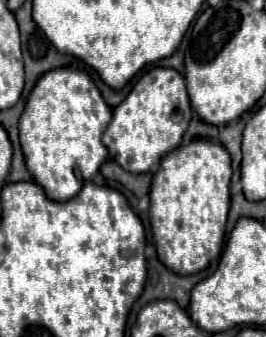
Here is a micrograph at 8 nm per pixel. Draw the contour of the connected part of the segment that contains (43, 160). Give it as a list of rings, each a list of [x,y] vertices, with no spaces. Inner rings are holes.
[[[63,66],[45,72],[37,80],[33,92],[27,98],[25,110],[19,118],[19,136],[27,168],[33,174],[35,182],[47,192],[51,200],[71,200],[71,196],[79,192],[83,182],[91,180],[93,174],[101,168],[101,164],[107,160],[107,148],[101,142],[101,134],[109,124],[109,120],[111,120],[111,108],[107,106],[107,102],[103,100],[101,92],[97,90],[95,82],[87,72]]]

